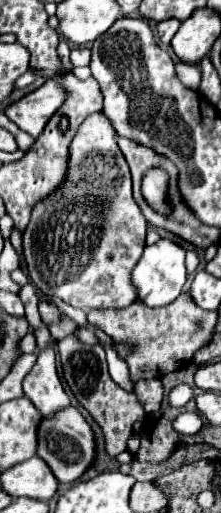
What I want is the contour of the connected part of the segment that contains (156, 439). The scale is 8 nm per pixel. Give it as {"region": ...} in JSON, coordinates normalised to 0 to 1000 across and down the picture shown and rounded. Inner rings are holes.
{"region":[[[860,780],[842,791],[824,791],[824,795],[805,795],[805,799],[769,795],[769,791],[742,784],[715,803],[670,807],[661,819],[652,819],[652,827],[643,827],[643,834],[633,834],[633,842],[624,842],[643,865],[633,865],[633,877],[615,881],[615,893],[643,897],[643,901],[733,901],[733,897],[751,897],[751,893],[778,885],[778,873],[805,873],[805,865],[833,862],[833,850],[814,850],[814,846],[778,834],[778,823],[796,819],[796,811],[805,811],[814,803],[878,803],[878,799],[887,799],[887,795],[878,795],[878,780]]]}

